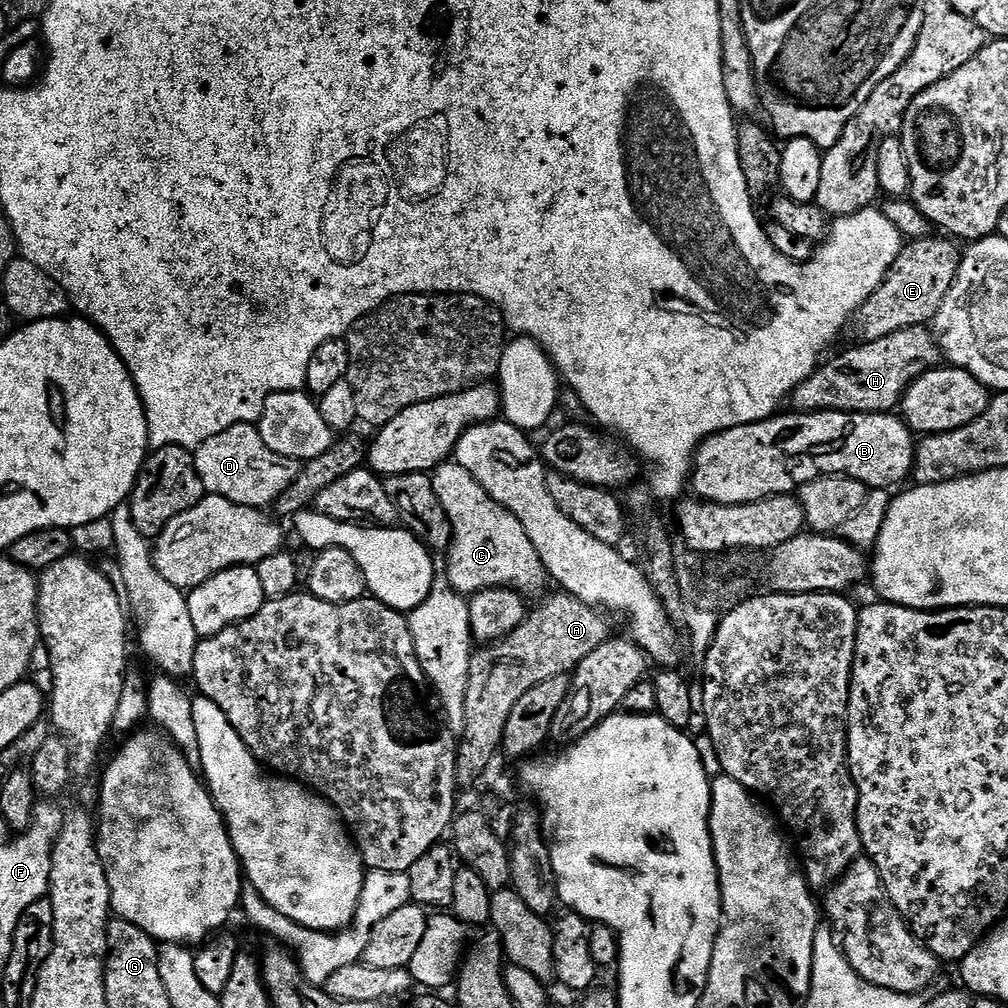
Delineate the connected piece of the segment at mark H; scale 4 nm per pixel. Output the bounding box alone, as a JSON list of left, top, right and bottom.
[791,326,942,413]

